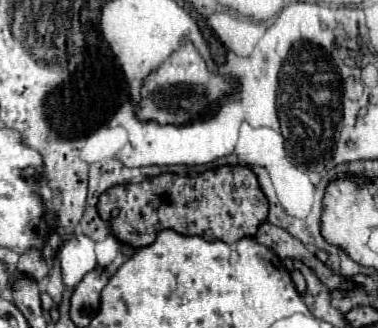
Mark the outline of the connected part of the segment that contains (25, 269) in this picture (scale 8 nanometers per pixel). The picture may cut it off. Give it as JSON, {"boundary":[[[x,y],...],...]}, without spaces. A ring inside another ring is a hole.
{"boundary":[[[34,248],[28,250],[26,254],[22,254],[20,262],[16,266],[18,276],[30,276],[36,282],[40,282],[48,272],[50,272],[48,264],[42,260],[42,254],[38,250],[34,250]]]}

